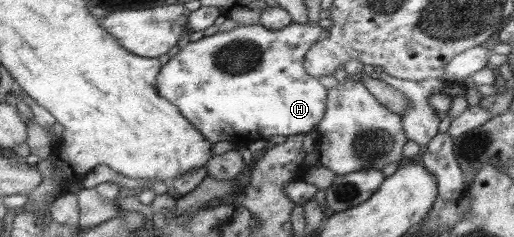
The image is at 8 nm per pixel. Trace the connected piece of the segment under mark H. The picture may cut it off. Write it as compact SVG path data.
M292 22L289 26L285 26L279 30L269 30L261 25L253 24L235 27L224 33L217 32L214 35L209 35L209 37L203 36L202 39L198 41L193 41L193 43L188 42L160 68L155 82L157 93L161 95L161 97L164 97L169 103L172 103L180 111L180 114L189 121L189 124L199 130L199 134L201 134L209 144L214 144L219 141L229 141L229 143L238 147L247 146L249 143L257 140L266 141L267 137L275 135L285 137L297 134L305 135L309 133L313 126L317 126L326 108L327 89L319 83L317 78L311 77L305 69L303 69L302 65L305 53L317 42L317 37L319 37L320 33L321 27L319 27L317 22L309 22L307 25Z

